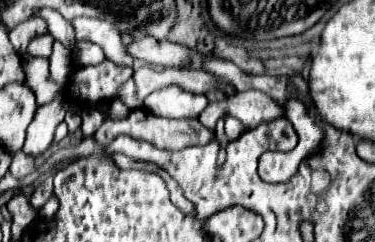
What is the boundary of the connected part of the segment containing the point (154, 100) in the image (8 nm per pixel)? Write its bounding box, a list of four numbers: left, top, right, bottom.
[145,85,207,119]

